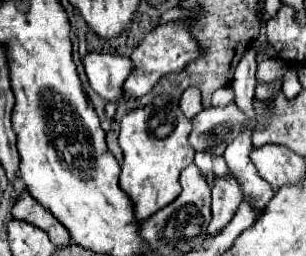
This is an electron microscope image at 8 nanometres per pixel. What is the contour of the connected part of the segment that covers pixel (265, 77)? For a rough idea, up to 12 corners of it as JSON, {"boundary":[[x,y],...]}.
{"boundary":[[269,58],[258,63],[256,78],[269,83],[283,77],[287,63]]}

